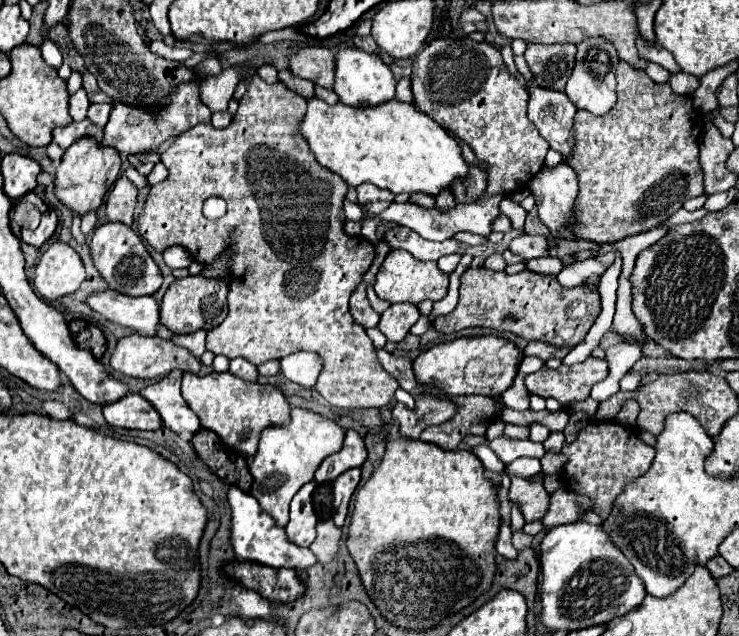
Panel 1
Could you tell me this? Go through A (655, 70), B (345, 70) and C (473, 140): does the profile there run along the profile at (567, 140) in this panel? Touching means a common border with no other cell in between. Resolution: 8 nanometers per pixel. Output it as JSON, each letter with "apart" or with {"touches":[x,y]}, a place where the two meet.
{"A":"apart","B":"apart","C":{"touches":[534,124]}}

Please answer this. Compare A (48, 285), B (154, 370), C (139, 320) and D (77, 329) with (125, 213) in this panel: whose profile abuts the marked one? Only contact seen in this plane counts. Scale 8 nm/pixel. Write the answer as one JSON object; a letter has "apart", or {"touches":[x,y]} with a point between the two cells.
{"A":"apart","B":"apart","C":"apart","D":"apart"}

